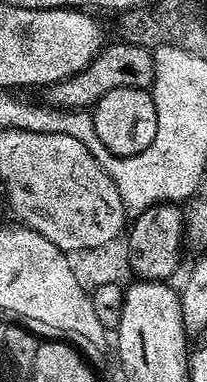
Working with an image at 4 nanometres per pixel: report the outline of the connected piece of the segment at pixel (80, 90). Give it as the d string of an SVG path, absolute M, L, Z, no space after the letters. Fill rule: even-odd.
M123 41L109 42L99 55L90 61L86 69L74 73L69 79L58 81L47 88L47 106L58 107L62 111L91 109L110 89L148 89L154 81L154 61L152 51Z

